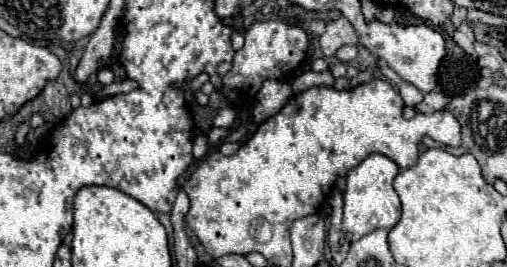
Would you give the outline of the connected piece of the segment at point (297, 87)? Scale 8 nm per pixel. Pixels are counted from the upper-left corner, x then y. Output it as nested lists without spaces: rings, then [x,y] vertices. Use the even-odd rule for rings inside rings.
[[[325,70],[325,72],[303,72],[295,82],[293,82],[293,92],[299,94],[307,88],[313,88],[313,86],[333,86],[333,74],[331,70]]]

